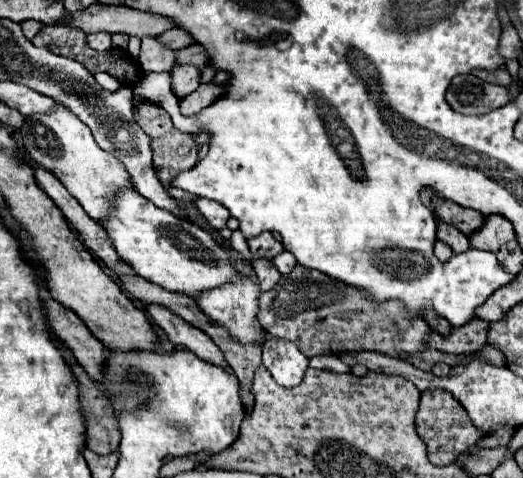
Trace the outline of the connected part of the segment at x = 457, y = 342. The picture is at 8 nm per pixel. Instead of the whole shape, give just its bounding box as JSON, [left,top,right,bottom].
[426,318,488,354]

